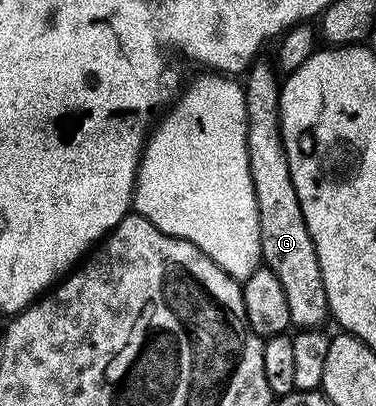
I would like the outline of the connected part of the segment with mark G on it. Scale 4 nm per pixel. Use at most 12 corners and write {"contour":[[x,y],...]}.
{"contour":[[271,62],[242,79],[260,258],[292,323],[329,318]]}

